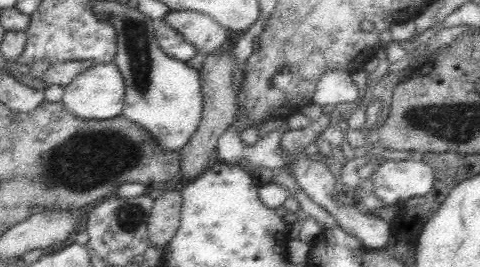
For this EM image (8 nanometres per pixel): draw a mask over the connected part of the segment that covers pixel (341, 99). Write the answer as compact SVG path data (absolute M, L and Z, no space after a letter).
M326 70L316 86L311 104L333 105L344 109L352 107L360 97L360 90L352 80L351 73L340 70Z

